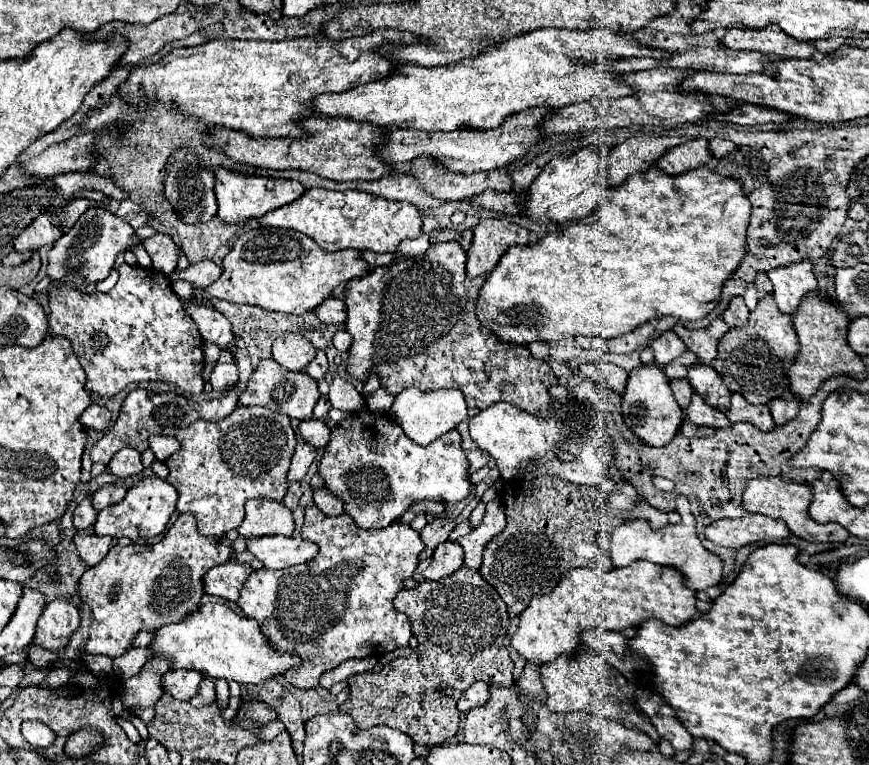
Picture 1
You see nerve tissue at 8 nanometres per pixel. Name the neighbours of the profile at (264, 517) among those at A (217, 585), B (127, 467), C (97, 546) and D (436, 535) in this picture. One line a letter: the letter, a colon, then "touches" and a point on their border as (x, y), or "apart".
A: apart
B: apart
C: apart
D: apart

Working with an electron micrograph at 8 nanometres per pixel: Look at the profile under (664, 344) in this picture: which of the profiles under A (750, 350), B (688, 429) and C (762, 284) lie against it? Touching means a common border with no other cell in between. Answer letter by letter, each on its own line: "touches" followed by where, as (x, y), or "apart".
A: apart
B: apart
C: apart

